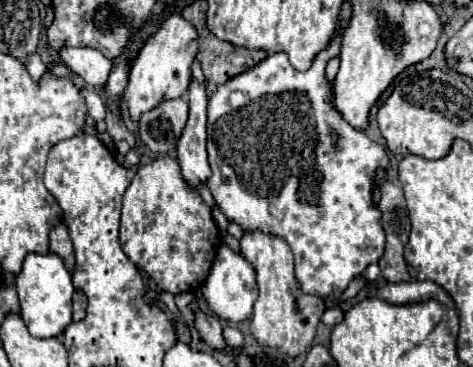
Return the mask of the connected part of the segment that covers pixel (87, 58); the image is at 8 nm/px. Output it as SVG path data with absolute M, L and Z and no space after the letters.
M67 47L59 51L61 59L85 79L91 87L105 87L107 77L113 69L113 61L91 47Z

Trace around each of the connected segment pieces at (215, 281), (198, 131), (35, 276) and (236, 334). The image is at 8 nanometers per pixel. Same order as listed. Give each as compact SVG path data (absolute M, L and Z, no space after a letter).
M223 243L217 251L211 273L209 273L207 281L201 287L201 293L207 299L209 309L217 317L239 323L239 321L245 321L247 317L251 317L253 303L257 301L257 279L255 277L257 277L257 273L253 269L253 265L241 253L235 253L231 247L227 247Z
M197 79L189 81L187 101L189 101L189 119L177 143L177 153L179 153L177 161L181 165L185 181L191 187L197 187L199 183L207 181L207 177L211 175L211 169L207 163L207 151L205 151L207 93L205 93L205 85L199 83Z
M29 253L23 261L21 273L15 279L15 287L21 303L19 313L33 337L57 337L65 331L65 327L71 323L71 295L75 289L71 283L71 273L65 269L57 253Z
M225 327L223 329L223 337L225 337L225 341L227 341L227 345L229 347L243 347L243 343L245 343L245 339L243 339L243 333L237 329L237 327Z

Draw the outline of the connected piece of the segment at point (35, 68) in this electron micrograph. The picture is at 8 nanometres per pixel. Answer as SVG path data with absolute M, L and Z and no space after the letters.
M35 53L35 55L31 55L29 57L29 63L27 63L29 67L27 67L27 71L29 71L29 75L31 75L31 79L35 81L35 83L39 83L41 81L41 77L43 77L43 73L47 71L47 67L45 67L45 63L41 61L41 57Z

